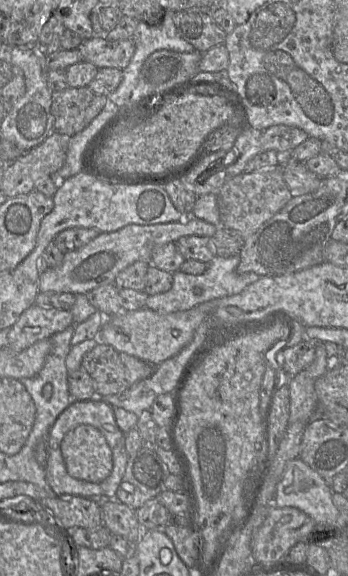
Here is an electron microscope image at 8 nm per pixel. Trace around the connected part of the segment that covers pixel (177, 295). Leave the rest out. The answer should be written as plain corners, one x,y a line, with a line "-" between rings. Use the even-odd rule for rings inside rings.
216,255
207,263
207,269
200,275
181,271
173,274
173,283
170,290
164,293
148,295
145,308
159,313
172,313
189,310
196,305
213,299
232,296
240,293
249,284
261,278
254,272
238,273
239,256
221,257

